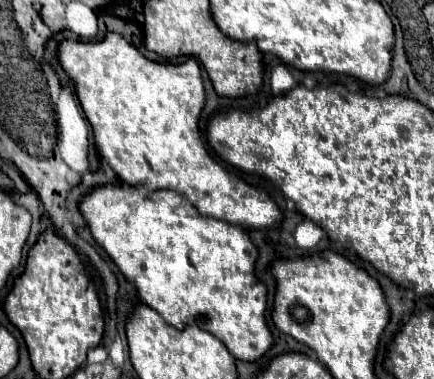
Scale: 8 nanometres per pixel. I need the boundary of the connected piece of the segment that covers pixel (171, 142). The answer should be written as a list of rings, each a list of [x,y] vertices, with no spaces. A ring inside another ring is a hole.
[[[107,33],[97,43],[63,39],[57,47],[57,59],[75,85],[93,129],[97,153],[123,183],[171,189],[189,197],[201,215],[241,227],[275,227],[281,221],[281,211],[269,195],[251,187],[237,171],[229,171],[201,141],[199,113],[205,91],[195,59],[183,63],[151,61],[119,33]]]

